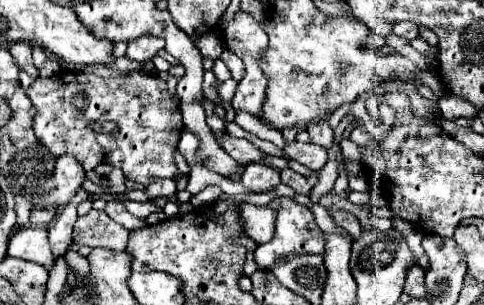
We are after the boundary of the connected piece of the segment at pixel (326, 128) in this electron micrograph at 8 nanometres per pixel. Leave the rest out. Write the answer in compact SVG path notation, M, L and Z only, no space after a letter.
M329 116L323 122L311 126L311 130L307 130L307 132L309 132L313 144L319 144L319 146L323 146L323 148L329 150L329 148L333 148L333 130L331 130L331 126L329 126L327 120L329 120Z

